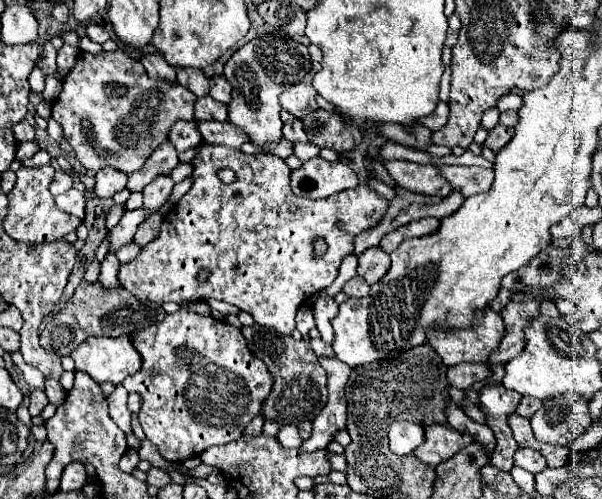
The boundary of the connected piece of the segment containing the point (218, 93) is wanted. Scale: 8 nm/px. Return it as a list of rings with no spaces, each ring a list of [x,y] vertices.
[[[214,75],[214,77],[210,77],[210,95],[212,95],[216,101],[224,103],[224,105],[230,103],[230,85],[228,85],[228,81],[224,79],[224,75]]]

